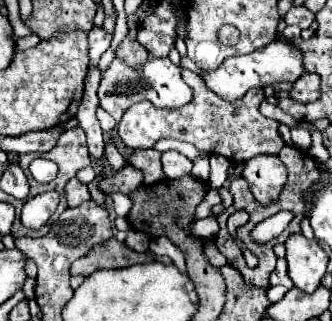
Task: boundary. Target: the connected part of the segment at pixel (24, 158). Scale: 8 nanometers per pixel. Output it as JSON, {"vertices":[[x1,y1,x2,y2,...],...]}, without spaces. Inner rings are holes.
{"vertices":[[81,127,75,129,65,130,59,137,59,143,55,145,55,149,43,154,27,153,20,155,19,166,23,169,24,173,31,183,31,191,29,197,35,197,37,193,45,193,45,191,57,191,61,201,59,201,59,209,57,213,61,215,67,209,67,201,63,195,63,187,65,183,75,177,75,173,83,167,89,165,89,151,86,142,86,135,83,135],[38,157,46,158,54,161,58,167,58,174,55,181,41,185,37,183,31,173,29,173,29,163]]}

